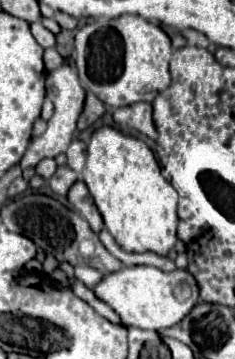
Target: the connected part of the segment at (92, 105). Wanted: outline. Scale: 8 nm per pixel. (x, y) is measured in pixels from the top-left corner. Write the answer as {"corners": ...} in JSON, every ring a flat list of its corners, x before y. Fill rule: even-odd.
{"corners":[[88,93,84,113,82,113,80,119,78,119,78,129,80,129,80,131,88,129,98,117,104,115,104,111,106,111,106,109,104,109,104,103,102,103,98,97,94,97,94,93]]}

